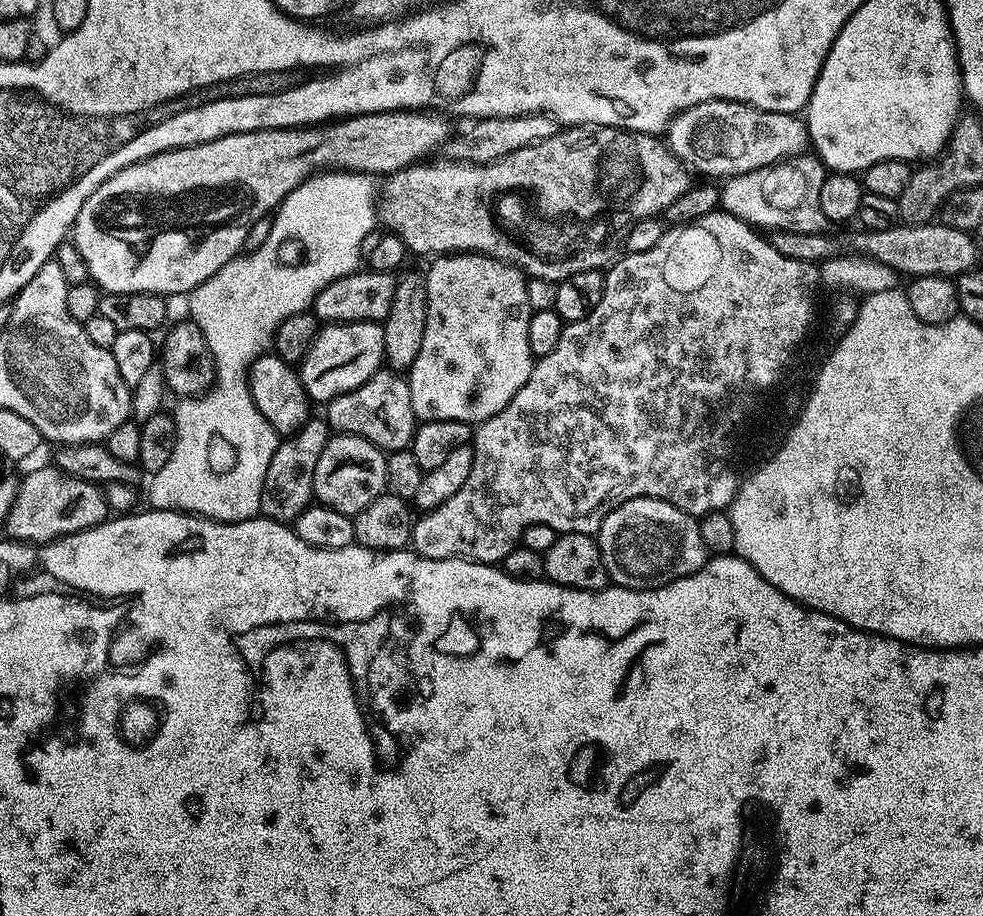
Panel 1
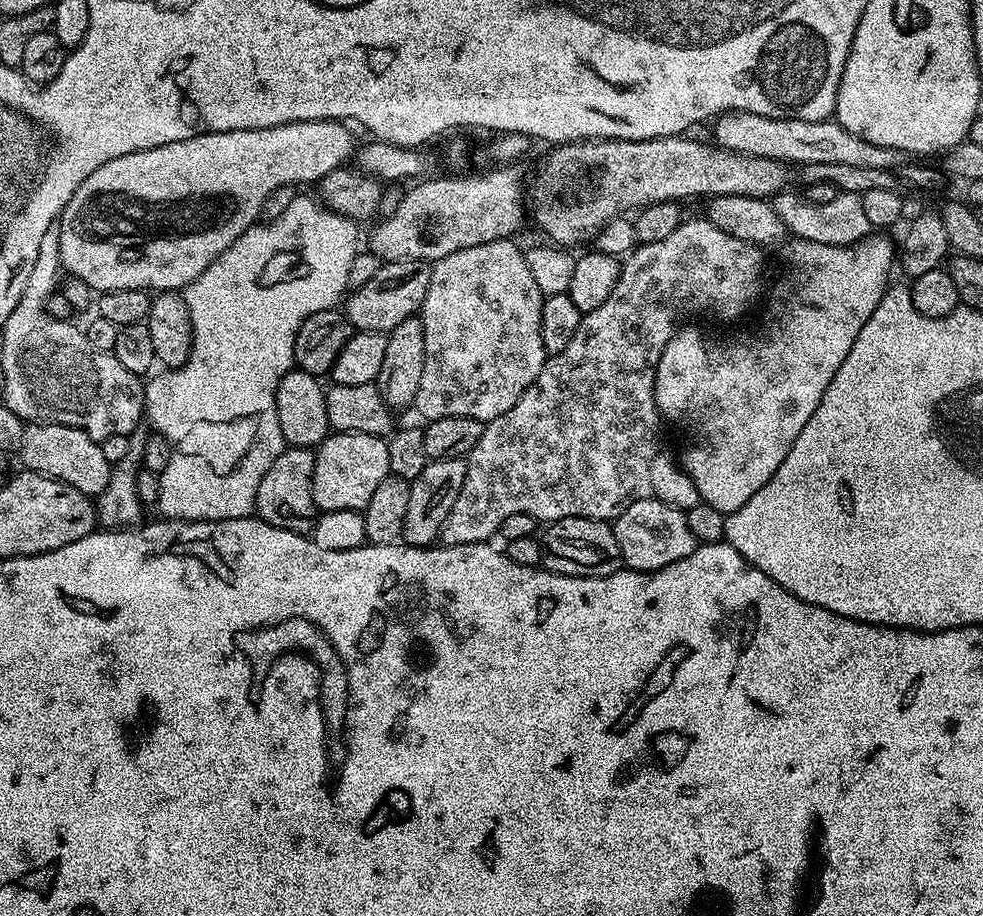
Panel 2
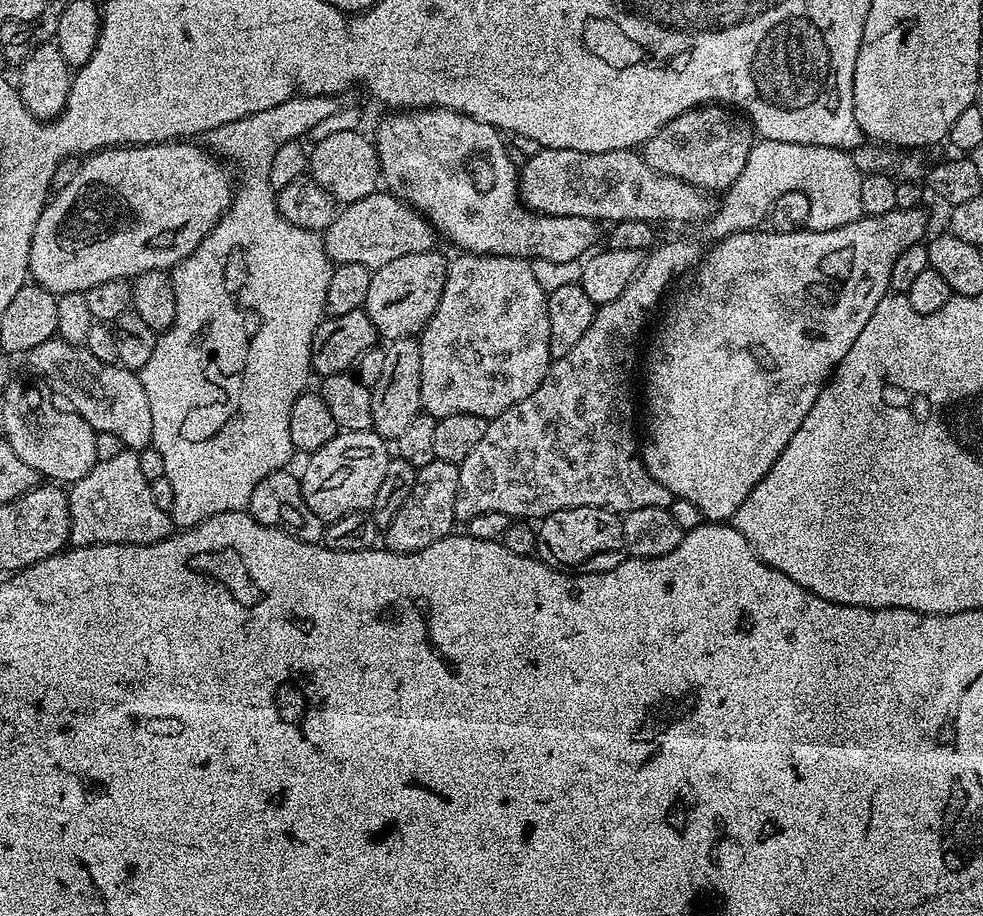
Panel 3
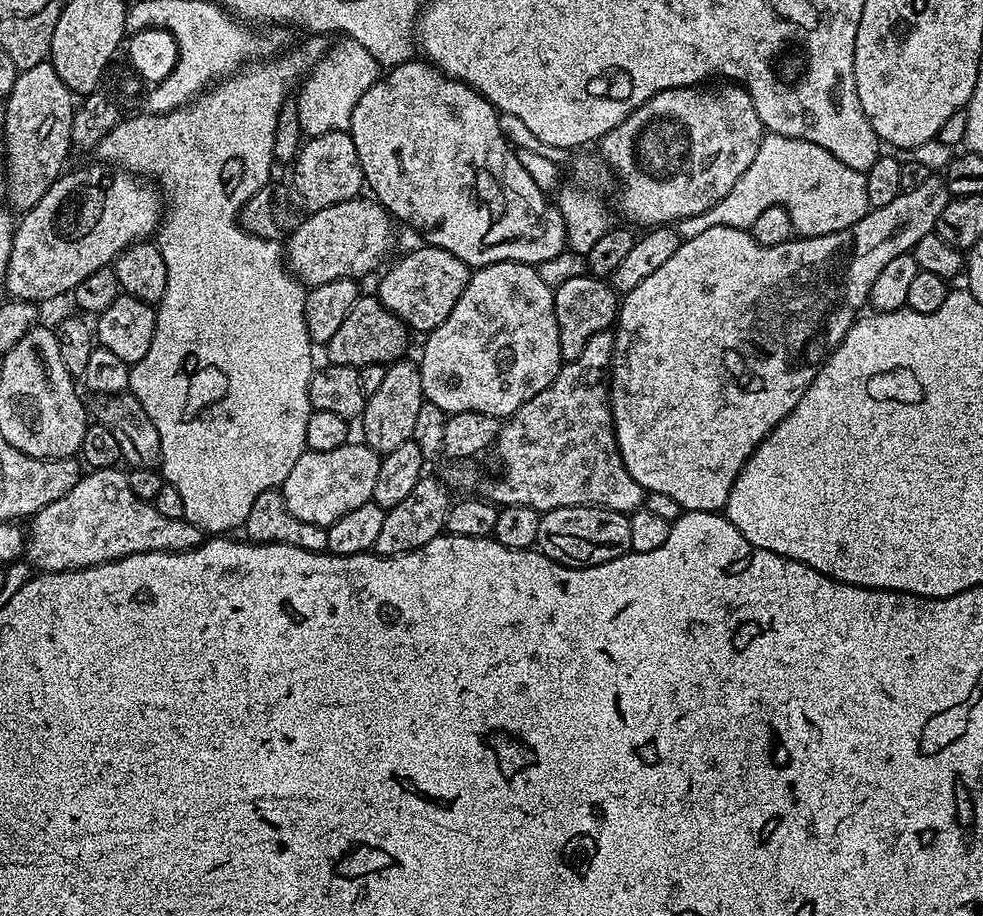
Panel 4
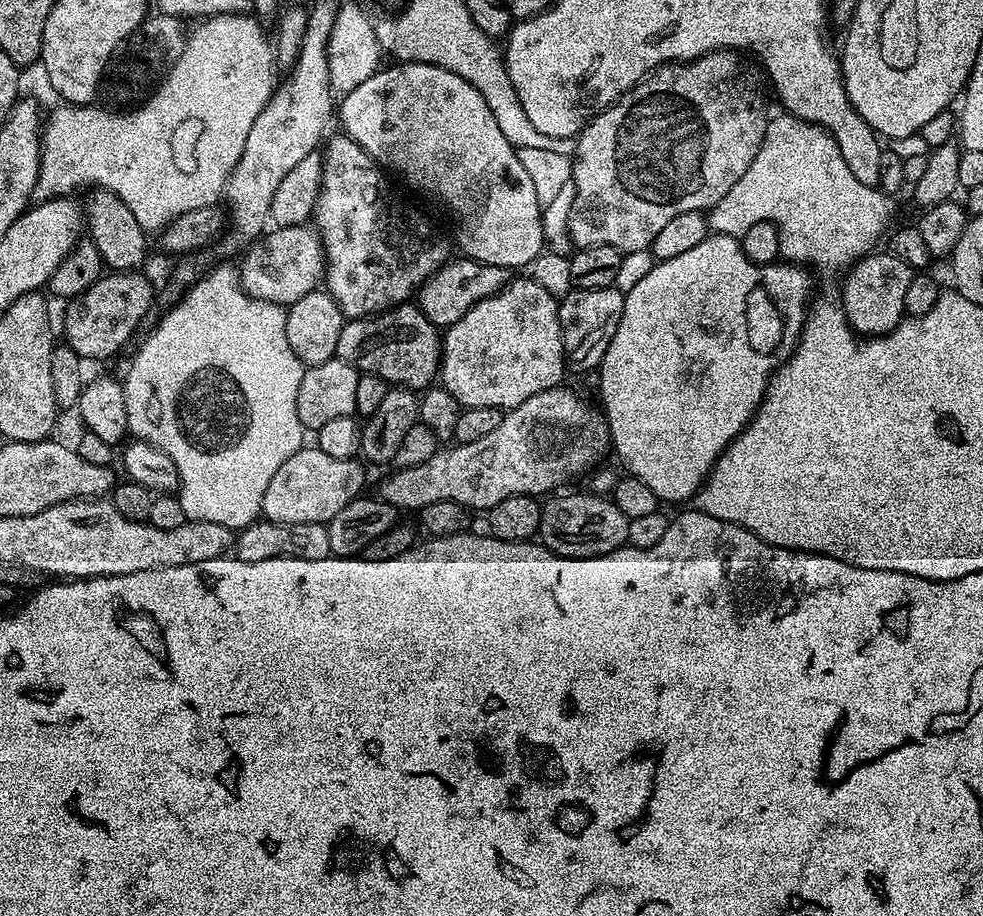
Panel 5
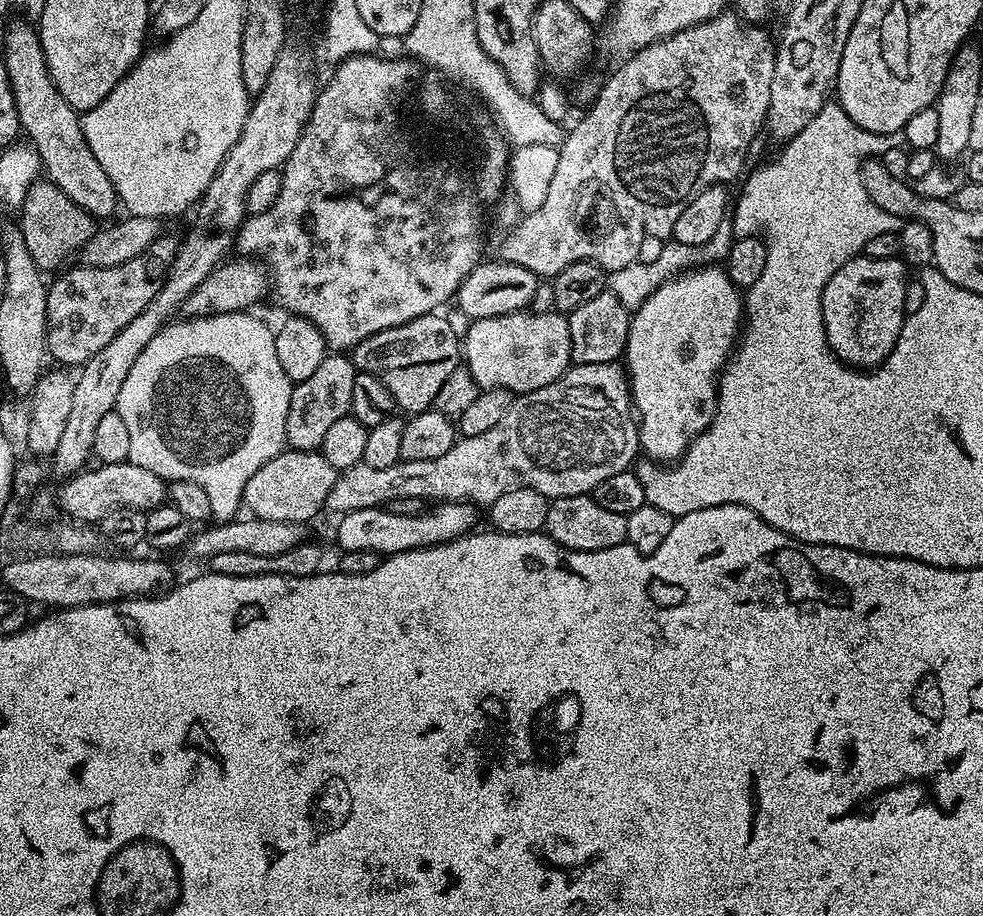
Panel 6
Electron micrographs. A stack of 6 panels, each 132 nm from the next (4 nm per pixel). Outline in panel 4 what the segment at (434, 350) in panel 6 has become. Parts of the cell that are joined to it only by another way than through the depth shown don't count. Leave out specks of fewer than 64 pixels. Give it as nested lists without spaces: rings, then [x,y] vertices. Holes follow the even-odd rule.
[[[361,295],[354,302],[350,314],[346,314],[342,326],[334,333],[326,345],[328,360],[333,364],[349,364],[352,368],[362,369],[371,364],[390,365],[405,355],[408,348],[408,336],[410,329],[403,324],[390,310],[384,308],[384,304],[375,295]]]

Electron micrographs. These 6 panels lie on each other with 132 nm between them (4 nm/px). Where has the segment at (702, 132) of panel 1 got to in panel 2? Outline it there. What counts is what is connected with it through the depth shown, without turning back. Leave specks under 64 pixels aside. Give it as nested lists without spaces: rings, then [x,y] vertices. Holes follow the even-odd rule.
[[[726,112],[715,117],[715,124],[715,143],[724,151],[737,152],[743,156],[783,160],[789,166],[834,162],[841,166],[870,166],[870,170],[900,170],[910,160],[909,153],[894,150],[890,146],[874,146],[874,142],[866,142],[850,134],[832,118],[818,122],[802,122],[766,118],[749,112]]]

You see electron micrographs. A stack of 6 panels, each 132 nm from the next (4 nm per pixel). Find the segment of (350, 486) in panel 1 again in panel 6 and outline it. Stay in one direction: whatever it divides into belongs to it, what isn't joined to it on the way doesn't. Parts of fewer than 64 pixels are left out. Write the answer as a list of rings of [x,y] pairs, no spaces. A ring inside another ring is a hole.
[[[285,450],[279,452],[266,466],[258,466],[254,474],[250,474],[250,482],[246,482],[244,487],[244,498],[242,501],[245,509],[249,508],[251,515],[257,520],[269,520],[270,522],[294,522],[304,524],[312,520],[319,514],[328,503],[328,495],[334,486],[338,470],[326,462],[326,458],[321,456],[319,451],[297,452],[295,450]]]

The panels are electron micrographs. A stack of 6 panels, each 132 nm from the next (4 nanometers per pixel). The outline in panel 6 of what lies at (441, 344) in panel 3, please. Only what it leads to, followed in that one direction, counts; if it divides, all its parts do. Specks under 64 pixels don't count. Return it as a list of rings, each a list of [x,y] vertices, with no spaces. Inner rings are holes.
[[[525,310],[502,314],[498,318],[471,321],[467,326],[468,333],[462,336],[462,360],[481,390],[505,388],[513,394],[533,392],[542,386],[550,386],[550,382],[564,375],[572,364],[568,318],[555,310]]]

